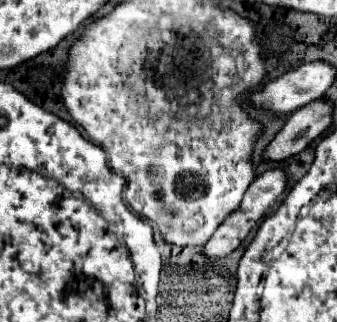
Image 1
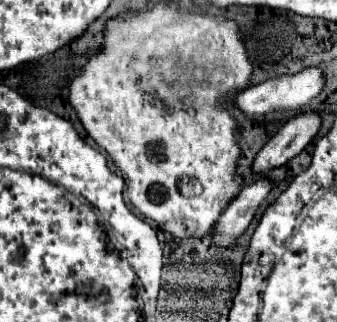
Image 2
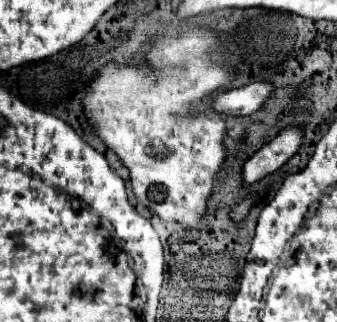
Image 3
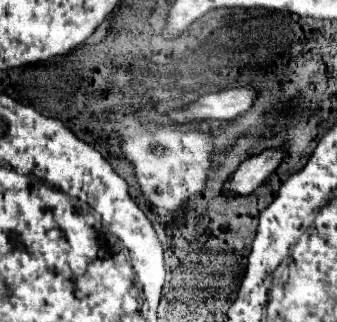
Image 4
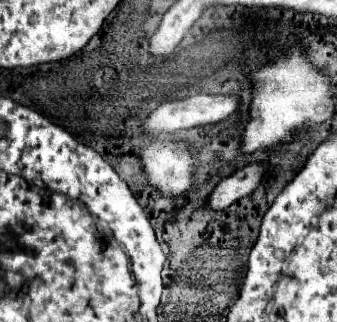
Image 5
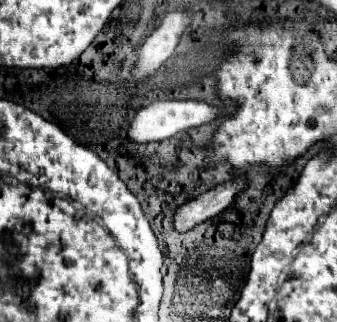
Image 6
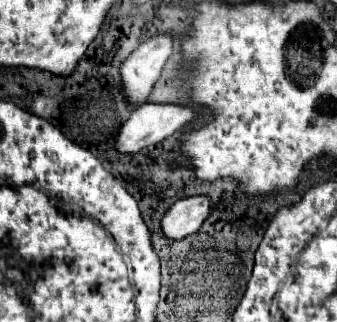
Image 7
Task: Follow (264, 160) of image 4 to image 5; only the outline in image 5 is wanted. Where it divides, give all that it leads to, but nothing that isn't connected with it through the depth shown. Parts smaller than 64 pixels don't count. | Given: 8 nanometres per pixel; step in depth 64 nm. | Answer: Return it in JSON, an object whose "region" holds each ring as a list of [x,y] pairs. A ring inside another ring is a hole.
{"region":[[[248,164],[246,168],[224,178],[208,196],[208,208],[220,212],[226,210],[230,204],[234,204],[238,198],[248,196],[260,182],[264,170],[266,164]]]}

